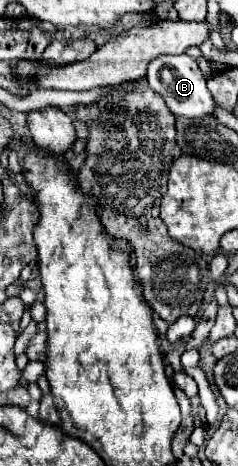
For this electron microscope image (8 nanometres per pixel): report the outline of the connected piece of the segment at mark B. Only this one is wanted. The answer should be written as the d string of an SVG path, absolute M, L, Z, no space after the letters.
M187 54L155 58L147 70L147 82L157 94L163 96L167 108L177 118L183 116L183 118L195 120L195 118L203 118L203 116L213 116L213 112L215 112L215 102L211 98L211 92L205 86L205 76L201 74L197 62L193 58L189 58Z

